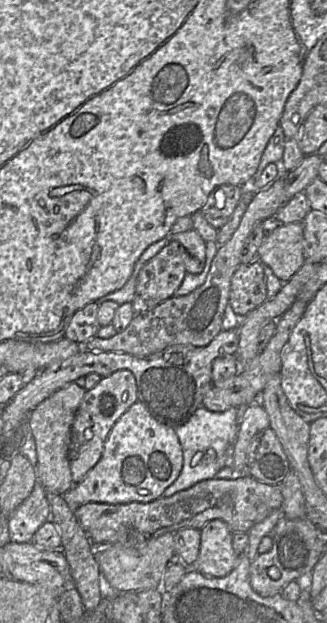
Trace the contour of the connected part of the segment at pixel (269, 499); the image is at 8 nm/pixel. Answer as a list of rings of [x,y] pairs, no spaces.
[[[247,474],[237,479],[206,479],[170,497],[162,496],[148,503],[92,502],[73,510],[92,543],[136,547],[164,533],[175,533],[184,528],[201,530],[214,519],[226,522],[233,533],[248,532],[270,513],[281,510],[283,500],[281,485],[268,485]]]

